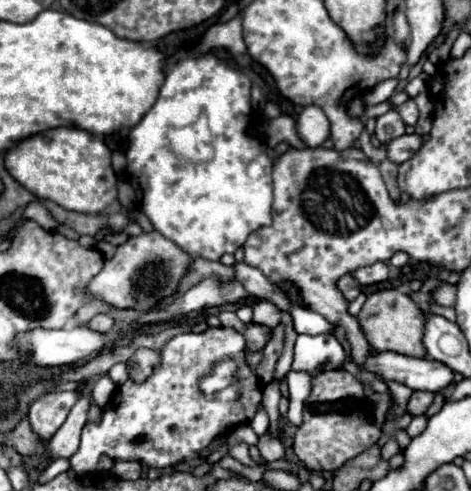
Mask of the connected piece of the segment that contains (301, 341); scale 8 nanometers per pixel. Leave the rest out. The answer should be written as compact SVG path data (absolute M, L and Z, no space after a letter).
M331 333L297 335L291 369L317 375L321 371L343 369L347 359L353 361L353 357L345 353L343 345Z

